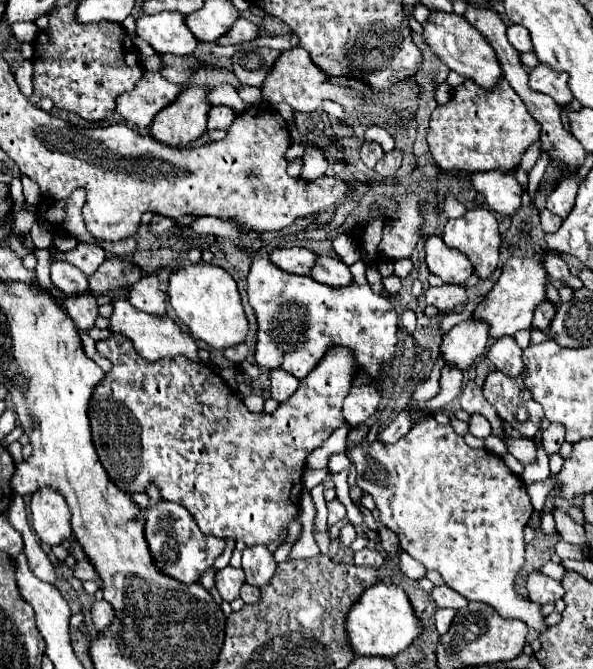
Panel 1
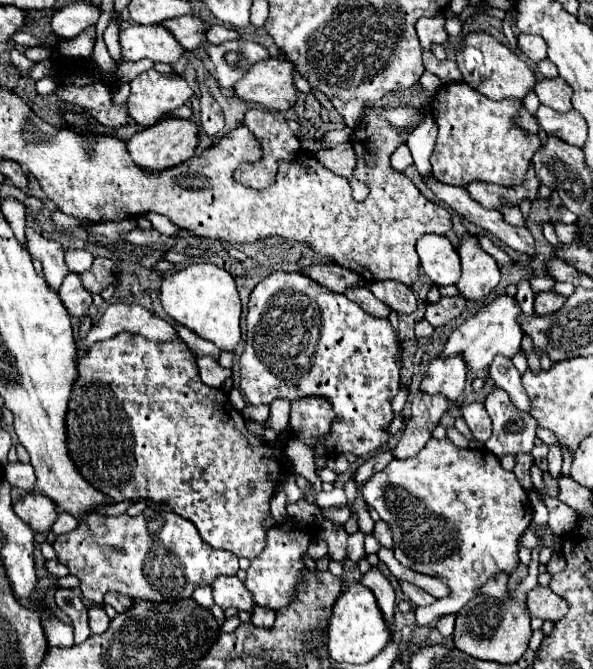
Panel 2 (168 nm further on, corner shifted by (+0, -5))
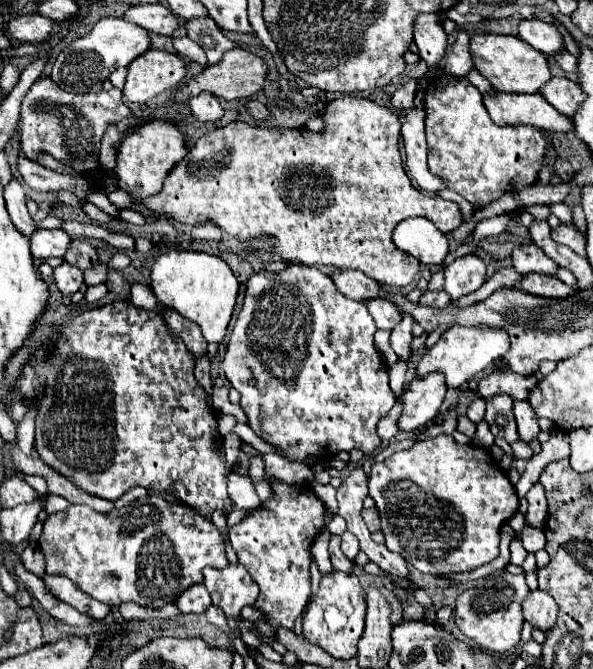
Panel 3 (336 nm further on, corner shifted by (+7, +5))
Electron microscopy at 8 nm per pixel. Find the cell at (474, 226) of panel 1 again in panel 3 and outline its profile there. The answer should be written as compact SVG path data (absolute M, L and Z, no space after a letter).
M467 254L453 260L445 268L445 284L443 290L451 296L451 300L459 300L485 284L485 264L479 256Z

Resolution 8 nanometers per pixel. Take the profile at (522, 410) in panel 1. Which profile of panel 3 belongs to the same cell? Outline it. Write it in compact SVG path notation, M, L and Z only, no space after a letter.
M497 394L493 398L487 398L487 412L485 420L491 426L493 436L501 436L507 442L519 440L515 416L513 416L513 398L507 394Z

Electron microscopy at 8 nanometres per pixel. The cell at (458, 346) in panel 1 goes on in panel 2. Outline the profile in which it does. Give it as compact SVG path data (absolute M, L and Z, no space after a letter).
M438 356L430 362L420 388L426 394L440 392L450 400L456 400L464 390L464 382L466 382L466 368L460 356L452 356L452 360L440 360Z

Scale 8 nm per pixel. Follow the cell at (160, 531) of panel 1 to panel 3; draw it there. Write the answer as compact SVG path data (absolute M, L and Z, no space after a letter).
M153 494L107 514L95 512L89 506L69 506L63 512L49 514L39 538L39 550L45 556L47 574L73 580L85 594L109 606L135 602L139 606L159 608L167 602L175 602L181 590L203 582L205 566L225 568L229 564L223 548L223 536L209 518L197 514L197 510L187 504L167 502Z

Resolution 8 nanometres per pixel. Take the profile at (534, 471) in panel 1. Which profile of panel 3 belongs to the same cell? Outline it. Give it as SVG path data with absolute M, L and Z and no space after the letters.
M525 526L521 532L521 542L527 552L537 552L545 546L545 532L541 528L529 528Z

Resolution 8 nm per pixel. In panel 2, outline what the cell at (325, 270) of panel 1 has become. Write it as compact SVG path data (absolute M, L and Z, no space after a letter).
M348 288L348 292L344 292L344 296L352 302L356 302L358 306L362 306L368 314L374 316L388 316L388 306L384 302L380 302L368 288Z

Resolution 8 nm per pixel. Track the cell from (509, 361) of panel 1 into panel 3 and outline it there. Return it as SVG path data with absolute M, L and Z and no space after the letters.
M515 400L513 408L515 408L515 418L517 418L519 440L523 440L525 444L531 444L533 440L537 440L537 434L541 432L537 424L537 416L533 414L533 408L529 406L527 400Z

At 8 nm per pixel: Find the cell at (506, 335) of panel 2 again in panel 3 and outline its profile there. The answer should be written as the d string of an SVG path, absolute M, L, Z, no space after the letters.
M453 326L447 332L443 332L441 340L429 348L417 366L417 378L423 378L431 372L441 372L445 376L447 388L459 388L465 382L469 382L475 374L485 370L491 362L501 358L509 350L509 336L505 330L489 330L483 326L465 328L465 326Z

